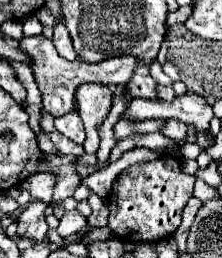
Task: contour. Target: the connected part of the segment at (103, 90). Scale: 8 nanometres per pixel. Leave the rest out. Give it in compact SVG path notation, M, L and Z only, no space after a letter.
M85 83L75 93L77 113L83 119L87 131L87 139L83 143L85 153L95 153L99 147L99 125L105 121L111 109L111 99L111 89L99 83Z

